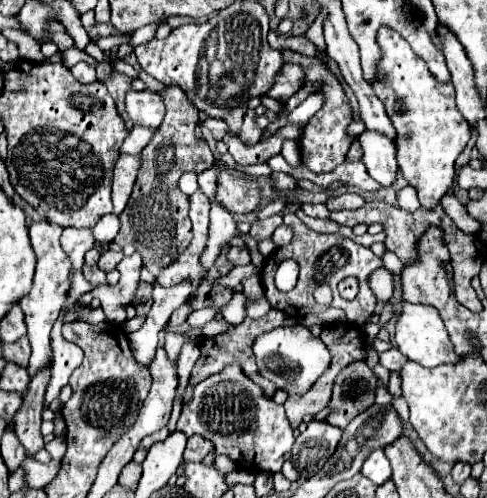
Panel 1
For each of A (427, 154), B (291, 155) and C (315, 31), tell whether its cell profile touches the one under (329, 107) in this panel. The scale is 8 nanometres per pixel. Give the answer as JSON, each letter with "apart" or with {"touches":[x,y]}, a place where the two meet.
{"A":"apart","B":{"touches":[299,152]},"C":{"touches":[320,59]}}

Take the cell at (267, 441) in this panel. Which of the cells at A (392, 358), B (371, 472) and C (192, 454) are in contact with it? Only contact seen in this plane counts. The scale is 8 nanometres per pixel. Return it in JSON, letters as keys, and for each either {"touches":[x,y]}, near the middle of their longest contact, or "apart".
{"A":"apart","B":"apart","C":{"touches":[204,437]}}

